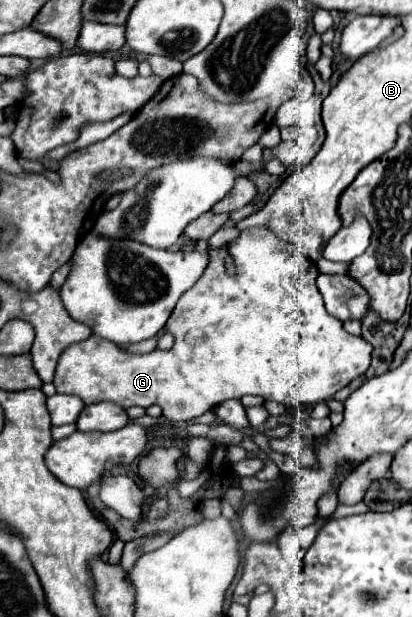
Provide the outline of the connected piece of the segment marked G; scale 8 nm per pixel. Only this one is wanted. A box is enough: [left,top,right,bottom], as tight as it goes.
[54,228,372,422]

